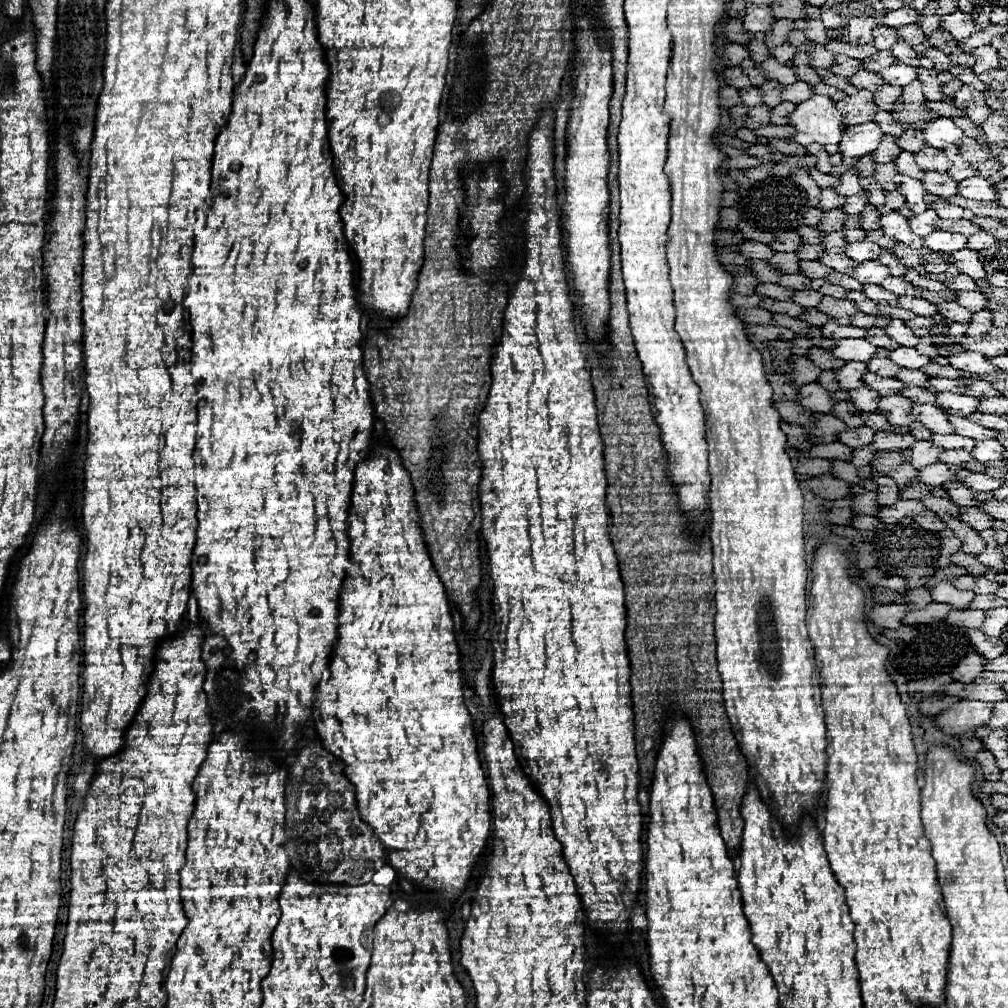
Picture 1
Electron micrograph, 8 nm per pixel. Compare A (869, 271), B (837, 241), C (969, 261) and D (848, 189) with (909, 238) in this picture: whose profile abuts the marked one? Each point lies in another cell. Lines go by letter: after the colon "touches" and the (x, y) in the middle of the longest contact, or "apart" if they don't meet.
A: apart
B: apart
C: apart
D: apart

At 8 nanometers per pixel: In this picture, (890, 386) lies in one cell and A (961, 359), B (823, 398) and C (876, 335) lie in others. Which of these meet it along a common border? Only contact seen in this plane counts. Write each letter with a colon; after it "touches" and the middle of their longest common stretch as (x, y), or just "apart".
A: apart
B: apart
C: apart

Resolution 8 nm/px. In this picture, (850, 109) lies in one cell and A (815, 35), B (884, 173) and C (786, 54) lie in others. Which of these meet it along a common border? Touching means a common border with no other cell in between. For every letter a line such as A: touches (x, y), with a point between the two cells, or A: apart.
A: apart
B: apart
C: apart

